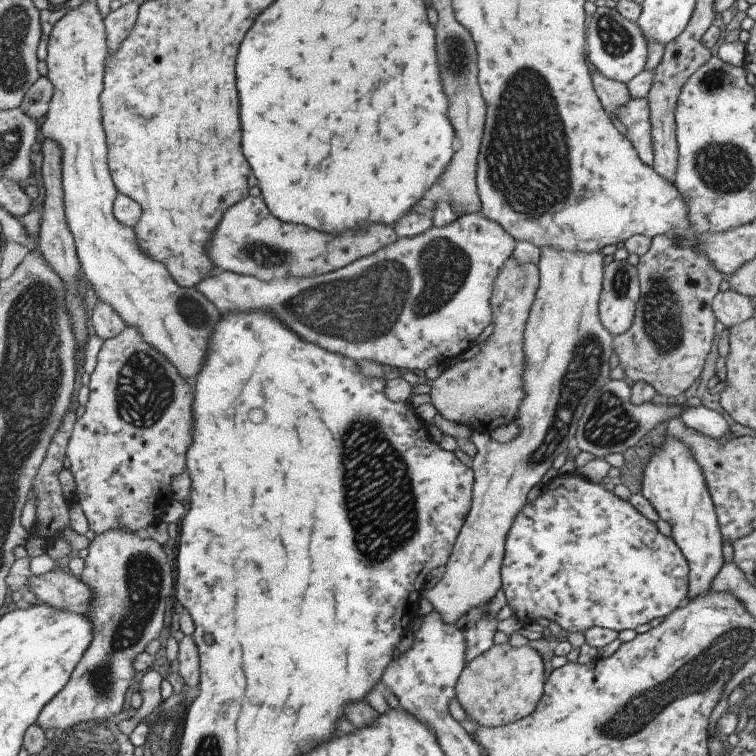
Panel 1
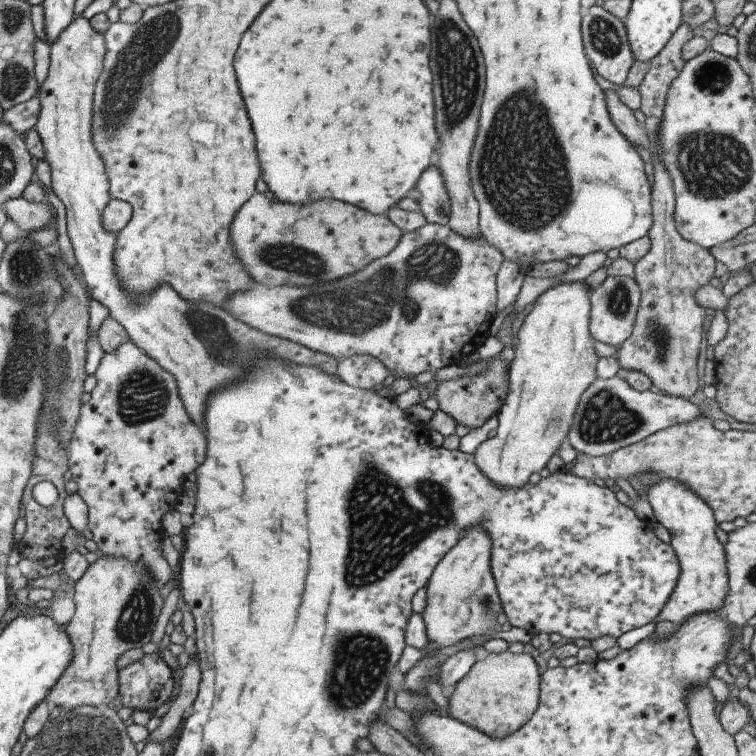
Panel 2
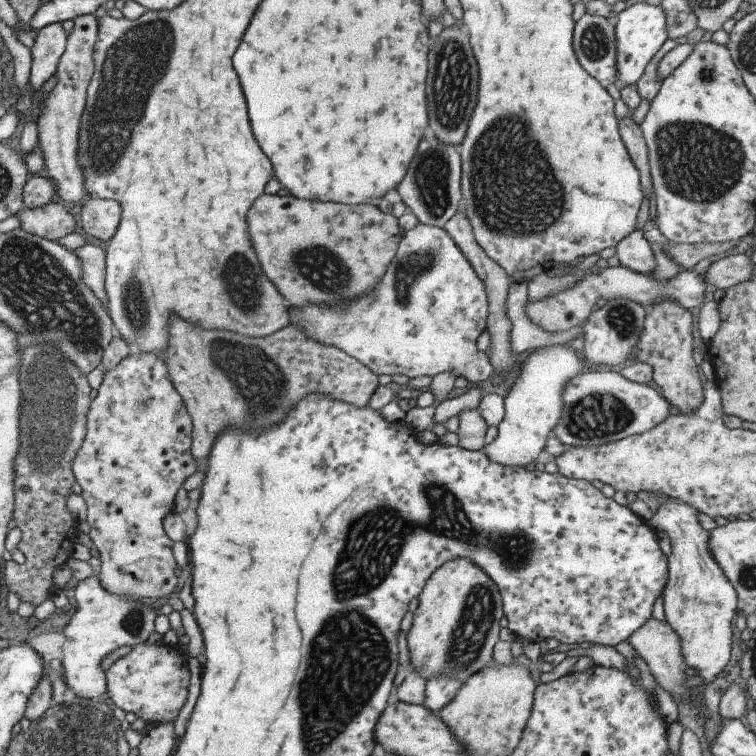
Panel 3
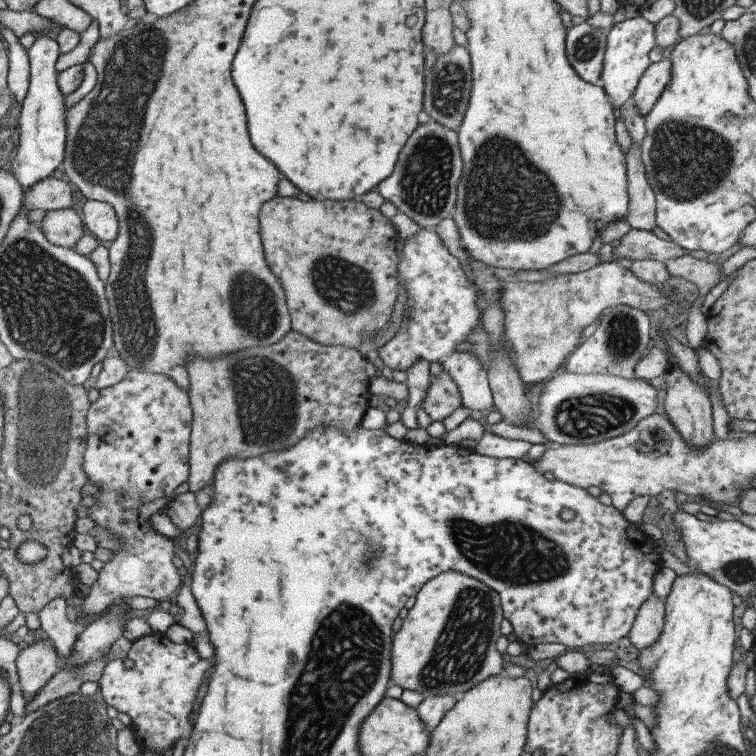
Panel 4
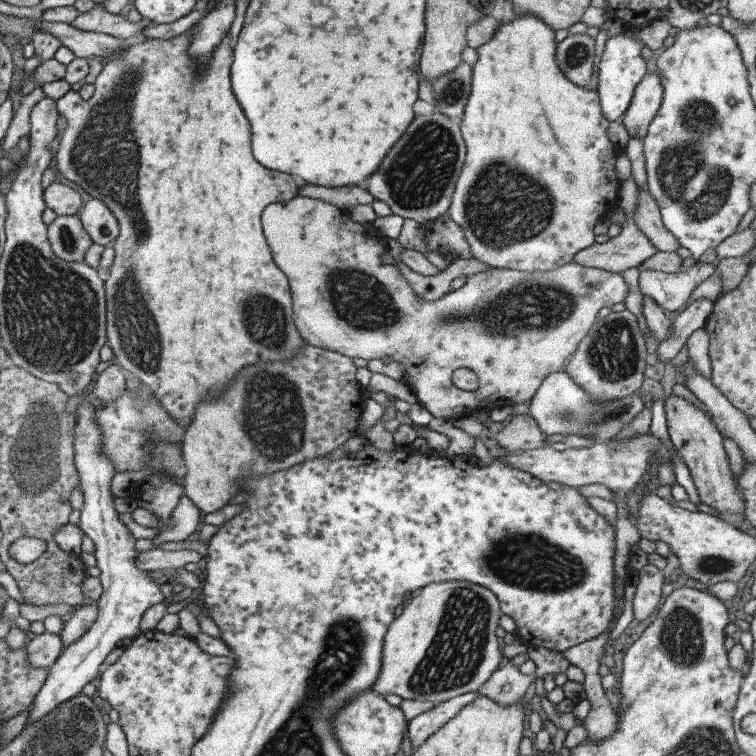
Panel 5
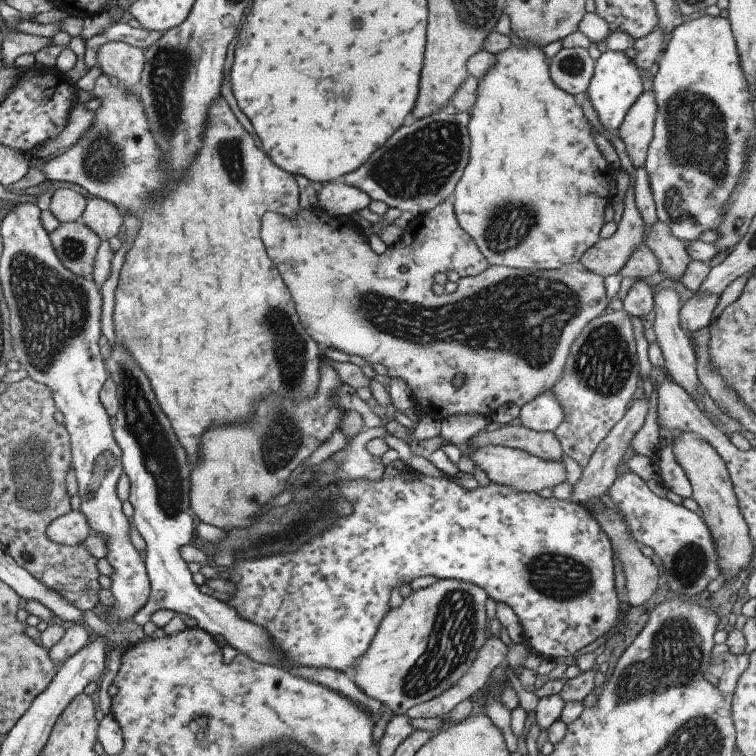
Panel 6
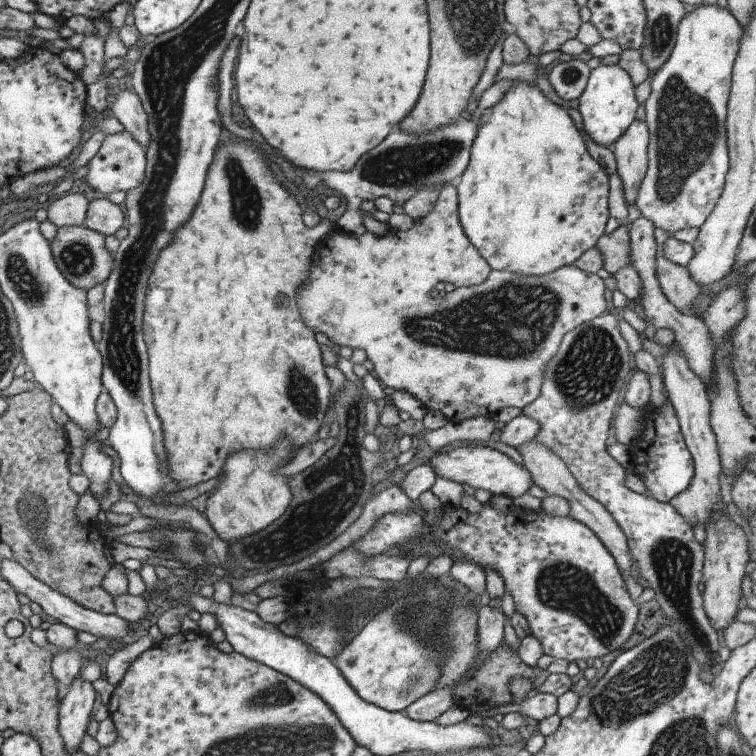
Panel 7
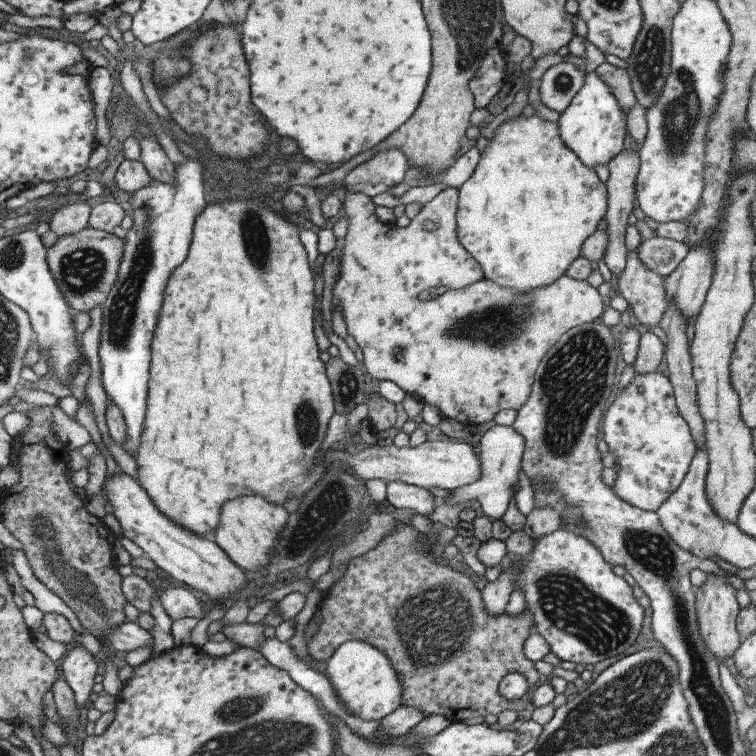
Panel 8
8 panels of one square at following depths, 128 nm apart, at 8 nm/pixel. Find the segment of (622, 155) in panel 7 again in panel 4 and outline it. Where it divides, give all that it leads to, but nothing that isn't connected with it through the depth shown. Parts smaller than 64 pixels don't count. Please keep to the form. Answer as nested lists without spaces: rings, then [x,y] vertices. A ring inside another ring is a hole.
[[[669,59],[650,63],[639,77],[631,99],[635,110],[643,118],[650,112],[655,101],[659,98],[669,77]]]

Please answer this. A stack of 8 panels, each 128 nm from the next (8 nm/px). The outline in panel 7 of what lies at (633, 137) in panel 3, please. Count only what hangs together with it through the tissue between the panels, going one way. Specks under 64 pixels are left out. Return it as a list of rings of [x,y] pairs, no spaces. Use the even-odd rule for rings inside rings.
[[[654,227],[653,234],[656,242],[656,279],[661,292],[678,313],[689,315],[700,288],[691,280],[685,267],[670,263],[662,257],[661,245],[669,237],[667,232]]]

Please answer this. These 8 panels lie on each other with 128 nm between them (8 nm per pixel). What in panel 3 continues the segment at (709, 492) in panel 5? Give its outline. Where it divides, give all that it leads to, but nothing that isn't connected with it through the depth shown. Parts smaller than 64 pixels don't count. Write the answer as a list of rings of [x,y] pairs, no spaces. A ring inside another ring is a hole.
[[[657,300],[644,309],[643,328],[631,360],[649,364],[652,380],[661,388],[661,396],[683,415],[693,414],[703,402],[699,372],[692,357],[691,313],[673,300]]]

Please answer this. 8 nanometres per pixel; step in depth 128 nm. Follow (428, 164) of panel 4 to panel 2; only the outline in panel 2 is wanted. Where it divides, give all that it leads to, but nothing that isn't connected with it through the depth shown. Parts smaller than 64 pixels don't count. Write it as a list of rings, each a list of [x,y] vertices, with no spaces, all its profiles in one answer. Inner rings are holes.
[[[434,163],[421,172],[414,190],[419,192],[417,204],[420,214],[425,216],[426,223],[446,225],[450,214],[449,196],[443,186],[443,176],[439,174]]]

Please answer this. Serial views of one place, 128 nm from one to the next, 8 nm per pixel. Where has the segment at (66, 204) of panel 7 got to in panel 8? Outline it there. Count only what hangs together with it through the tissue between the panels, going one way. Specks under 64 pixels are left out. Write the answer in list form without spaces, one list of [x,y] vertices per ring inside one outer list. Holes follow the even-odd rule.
[[[78,200],[74,204],[67,204],[64,208],[57,210],[48,223],[50,235],[55,238],[70,235],[87,228],[90,208]]]

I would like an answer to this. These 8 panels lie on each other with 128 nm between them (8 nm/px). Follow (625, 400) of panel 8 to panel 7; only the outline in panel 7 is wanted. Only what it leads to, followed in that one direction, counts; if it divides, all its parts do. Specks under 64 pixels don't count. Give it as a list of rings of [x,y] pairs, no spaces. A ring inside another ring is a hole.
[[[665,401],[660,407],[653,407],[647,402],[647,406],[634,409],[640,409],[642,413],[639,421],[640,431],[630,445],[630,470],[641,479],[645,486],[643,495],[660,503],[667,503],[672,496],[687,488],[694,471],[691,455],[685,446],[670,401]]]

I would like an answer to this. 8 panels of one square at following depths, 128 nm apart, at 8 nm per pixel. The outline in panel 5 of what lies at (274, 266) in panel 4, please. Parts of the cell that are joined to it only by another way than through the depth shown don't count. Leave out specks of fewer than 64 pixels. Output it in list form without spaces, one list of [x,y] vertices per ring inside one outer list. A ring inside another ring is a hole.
[[[295,196],[287,202],[268,204],[261,211],[260,218],[261,230],[263,230],[263,236],[265,236],[267,246],[271,250],[271,258],[273,258],[275,266],[289,280],[292,317],[294,325],[297,327],[305,344],[335,351],[350,358],[363,358],[366,361],[375,358],[381,360],[381,358],[389,356],[391,360],[394,360],[397,364],[401,364],[401,368],[404,370],[401,382],[411,390],[413,396],[416,398],[416,402],[424,406],[433,417],[447,419],[448,421],[454,421],[459,417],[479,412],[485,406],[487,409],[494,409],[527,402],[548,374],[564,370],[568,358],[574,354],[577,344],[587,334],[589,327],[597,316],[597,312],[605,306],[610,307],[616,302],[623,302],[625,292],[627,292],[620,274],[608,273],[601,269],[587,268],[581,266],[579,263],[571,262],[552,271],[535,271],[530,273],[502,269],[501,267],[489,267],[488,270],[483,272],[467,275],[464,284],[460,288],[446,292],[436,301],[426,301],[413,292],[411,285],[405,280],[402,272],[399,272],[395,265],[387,263],[381,266],[381,254],[386,253],[381,244],[379,244],[379,238],[383,234],[373,226],[364,227],[354,223],[348,218],[347,213],[337,209],[335,206],[309,197]],[[461,367],[467,367],[477,375],[478,383],[474,391],[462,391],[455,388],[455,371]]]

